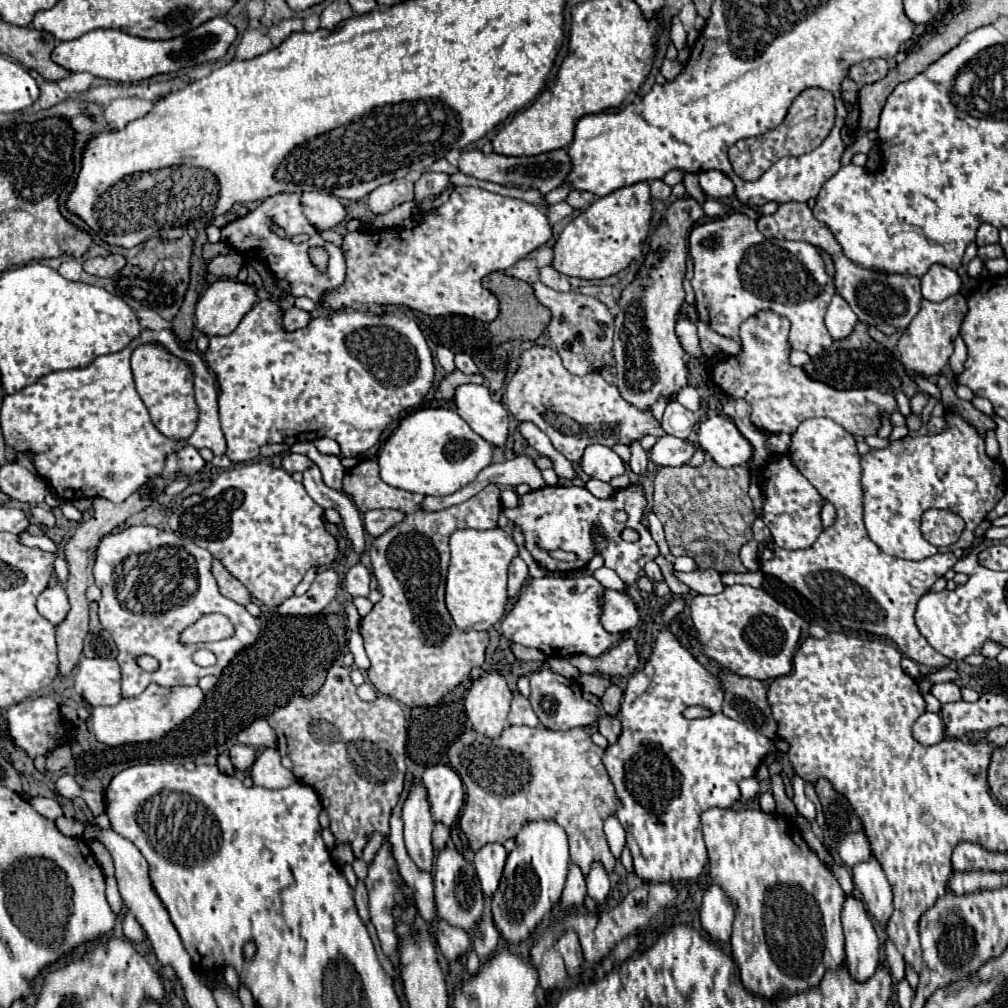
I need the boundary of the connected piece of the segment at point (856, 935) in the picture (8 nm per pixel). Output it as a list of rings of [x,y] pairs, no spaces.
[[[848,896],[842,908],[842,926],[846,938],[846,968],[856,982],[866,982],[878,968],[880,942],[866,916],[864,902]]]

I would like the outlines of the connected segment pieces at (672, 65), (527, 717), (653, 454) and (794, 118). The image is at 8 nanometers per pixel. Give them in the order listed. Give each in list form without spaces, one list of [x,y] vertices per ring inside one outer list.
[[[664,60],[662,62],[662,68],[660,68],[660,74],[666,78],[666,80],[672,80],[672,78],[676,78],[678,76],[678,72],[682,70],[682,64],[680,62],[676,62],[676,60]]]
[[[518,690],[514,692],[514,698],[512,698],[512,708],[510,708],[510,714],[508,714],[508,722],[510,724],[524,724],[524,726],[530,726],[530,728],[540,726],[538,716],[532,712],[530,700],[524,698]]]
[[[676,436],[660,438],[650,450],[650,460],[656,466],[682,466],[690,460],[690,456],[692,454],[688,454],[688,444]]]
[[[808,88],[792,102],[788,116],[784,118],[784,122],[778,128],[774,128],[762,136],[744,138],[744,140],[736,142],[728,150],[730,164],[742,180],[750,182],[752,176],[762,176],[764,170],[770,168],[782,156],[800,156],[800,154],[812,152],[816,146],[822,144],[822,140],[828,136],[832,126],[834,126],[834,98],[832,98],[832,94],[826,90],[820,90],[820,88]]]

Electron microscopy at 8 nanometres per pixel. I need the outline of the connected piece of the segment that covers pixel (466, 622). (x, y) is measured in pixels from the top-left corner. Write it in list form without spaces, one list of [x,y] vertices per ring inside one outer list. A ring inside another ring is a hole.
[[[456,530],[450,536],[450,566],[446,576],[446,608],[456,628],[488,630],[506,612],[508,564],[518,554],[518,548],[508,532],[494,530]]]

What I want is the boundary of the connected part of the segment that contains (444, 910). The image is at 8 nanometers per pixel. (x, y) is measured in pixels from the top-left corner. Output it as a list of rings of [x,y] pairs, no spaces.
[[[444,848],[436,856],[436,864],[434,864],[434,898],[436,898],[438,916],[442,920],[446,920],[448,924],[452,924],[452,926],[464,928],[466,932],[472,930],[472,926],[482,916],[484,896],[482,896],[480,882],[476,878],[474,866],[470,862],[466,862],[466,858],[454,848]]]

